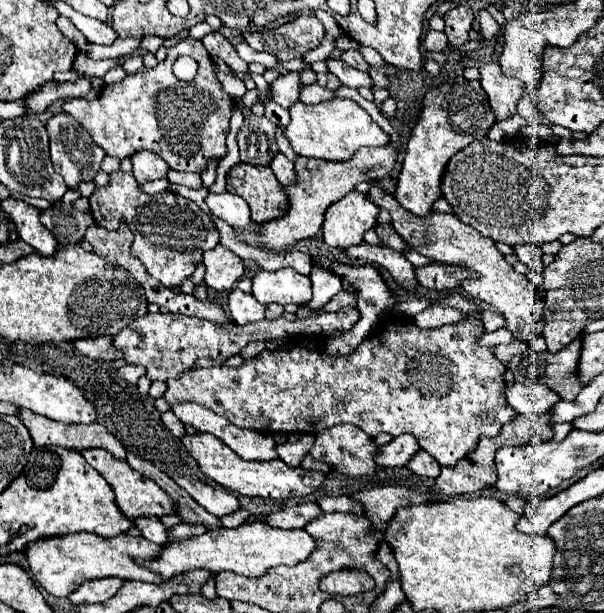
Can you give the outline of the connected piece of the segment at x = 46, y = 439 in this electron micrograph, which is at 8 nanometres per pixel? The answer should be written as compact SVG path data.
M20 410L22 424L30 430L34 446L62 446L70 450L86 448L104 448L114 454L118 460L126 462L126 448L118 438L102 424L62 424L30 410Z

